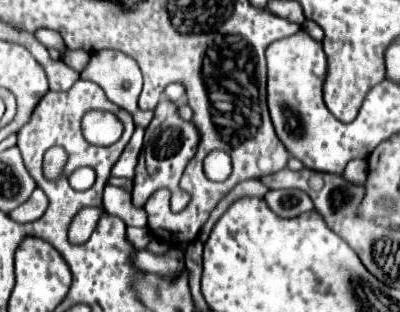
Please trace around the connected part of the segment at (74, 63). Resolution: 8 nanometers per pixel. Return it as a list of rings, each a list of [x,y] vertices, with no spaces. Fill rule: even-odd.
[[[68,50],[64,62],[66,62],[68,66],[72,66],[74,70],[82,72],[82,70],[88,66],[88,62],[90,62],[90,54],[88,54],[88,52],[82,52],[82,50]]]

